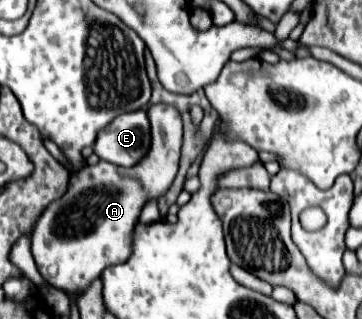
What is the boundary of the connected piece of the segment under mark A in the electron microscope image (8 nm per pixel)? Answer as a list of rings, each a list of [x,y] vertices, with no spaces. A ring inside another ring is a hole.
[[[153,104],[147,110],[147,116],[151,124],[151,152],[147,152],[147,156],[143,156],[139,164],[131,168],[121,168],[117,164],[99,160],[95,166],[85,166],[75,174],[71,172],[65,194],[59,200],[51,202],[35,222],[35,228],[31,232],[31,254],[35,258],[39,274],[51,286],[69,292],[73,296],[79,296],[91,286],[95,278],[101,276],[101,272],[107,266],[125,262],[131,256],[131,240],[143,206],[149,200],[159,200],[173,184],[179,166],[179,150],[181,150],[181,136],[183,136],[181,116],[173,106],[167,104]]]

